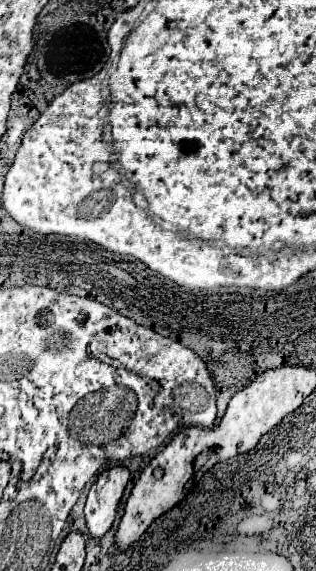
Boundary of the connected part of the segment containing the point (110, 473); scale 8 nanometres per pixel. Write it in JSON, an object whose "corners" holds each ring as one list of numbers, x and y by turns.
{"corners":[[124,465,106,467,96,475,84,507,88,531,94,539,100,539,112,527,120,497,128,481,130,481,130,471]]}

